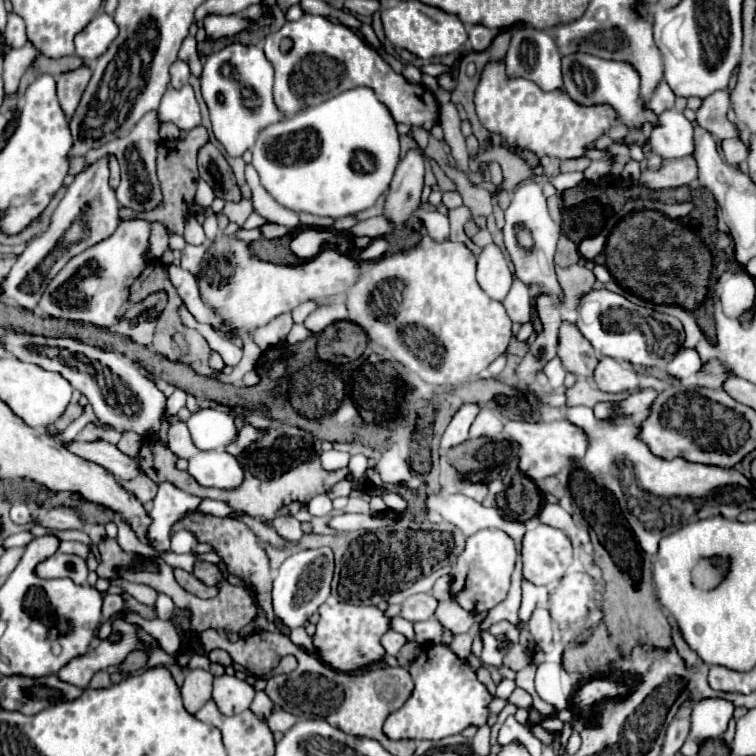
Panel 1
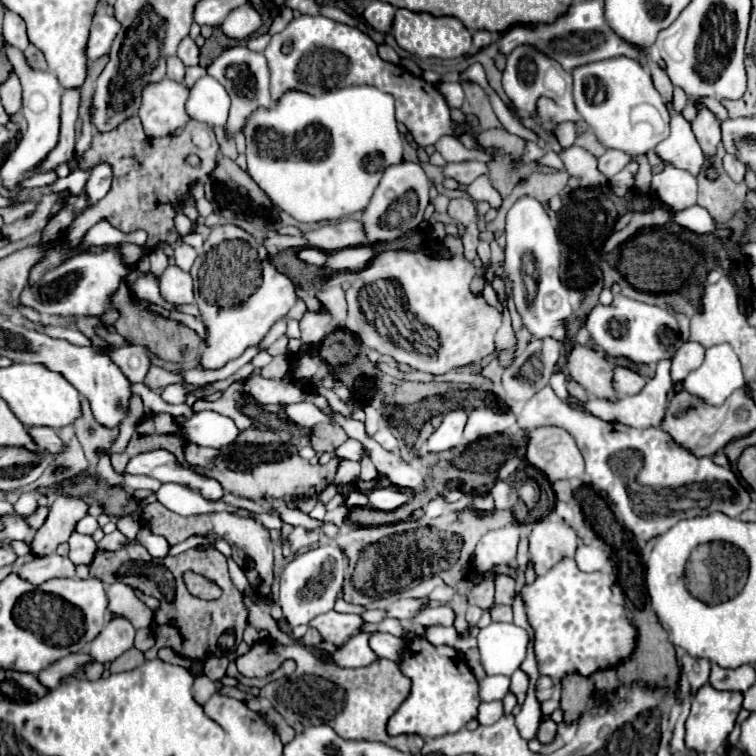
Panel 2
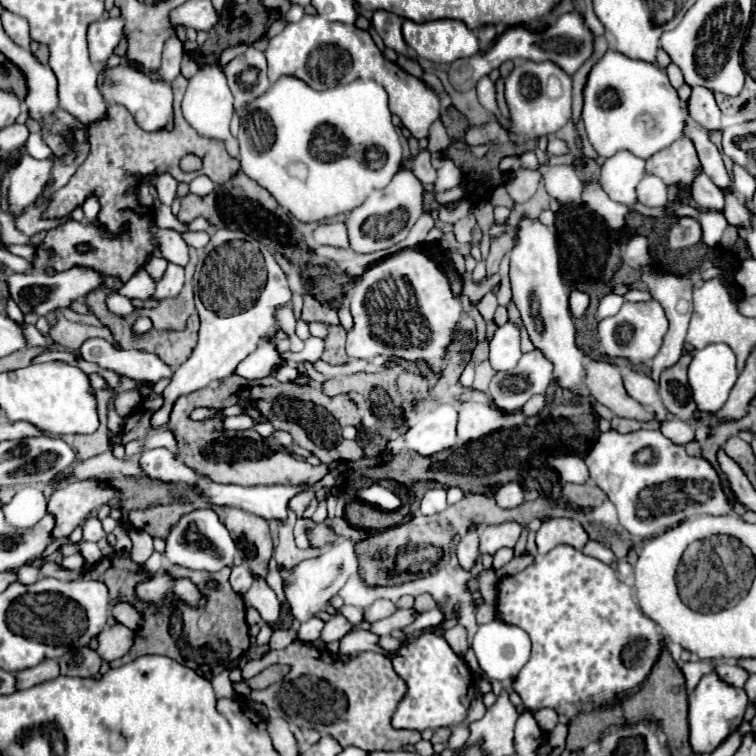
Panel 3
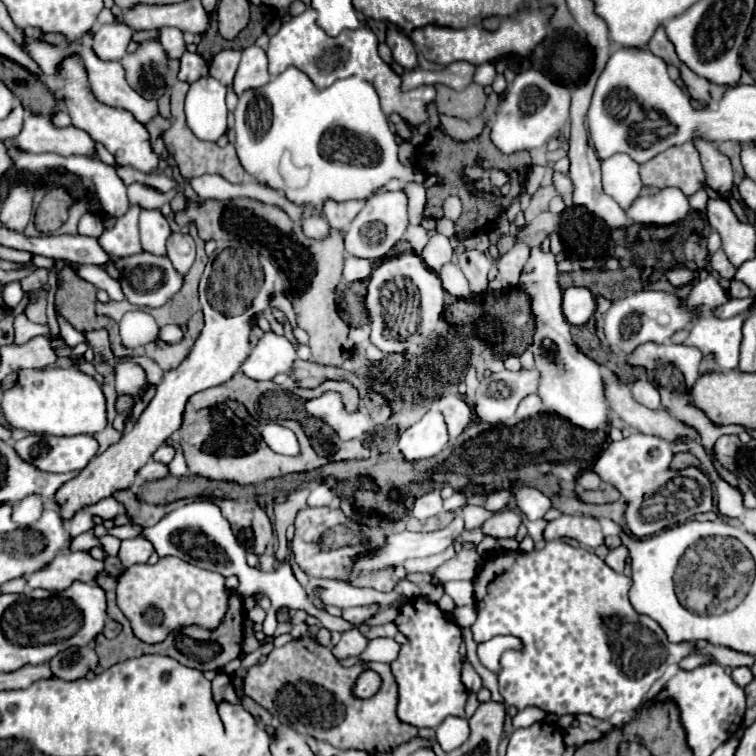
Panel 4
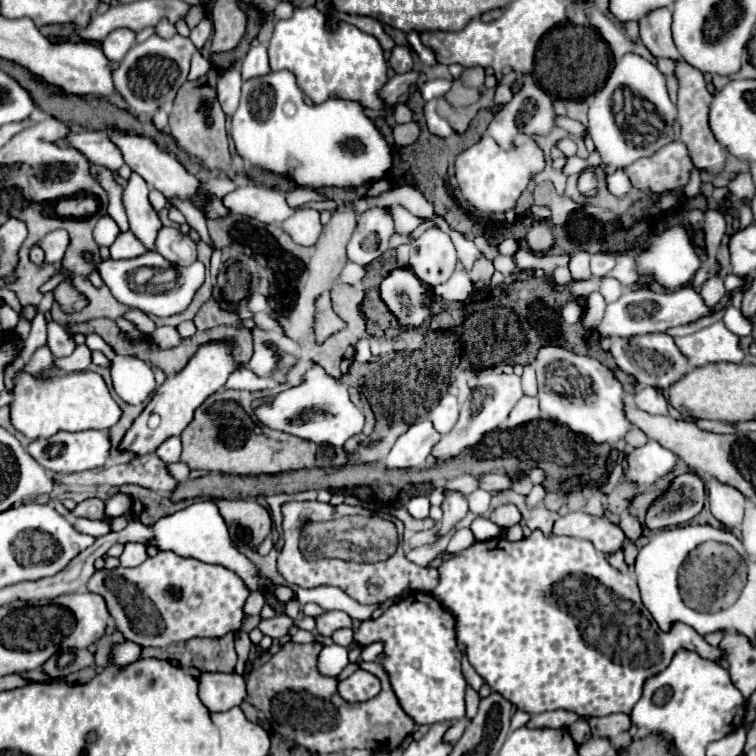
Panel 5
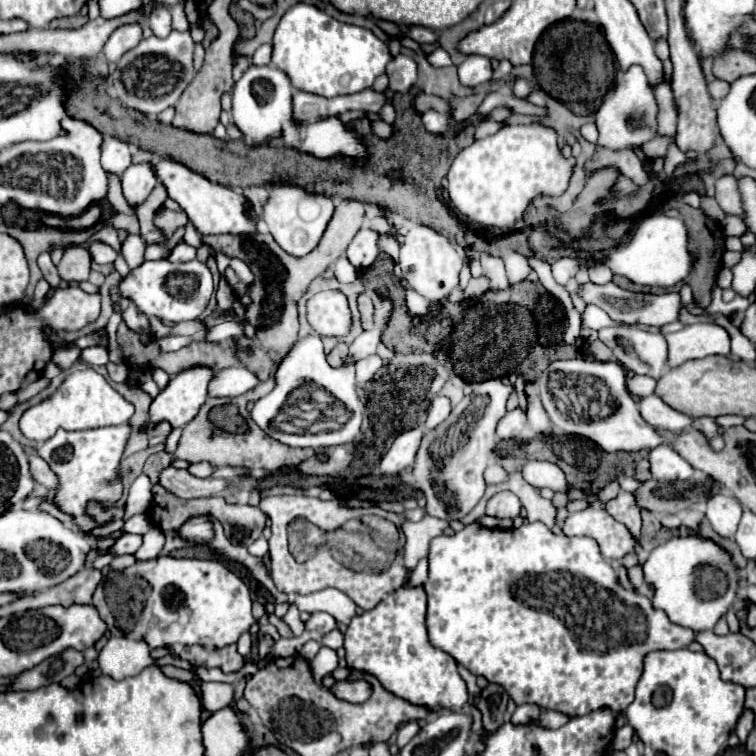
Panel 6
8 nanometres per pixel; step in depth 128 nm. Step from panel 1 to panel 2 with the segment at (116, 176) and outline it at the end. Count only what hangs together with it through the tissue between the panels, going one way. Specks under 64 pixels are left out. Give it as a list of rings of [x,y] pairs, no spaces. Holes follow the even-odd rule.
[[[98,164],[96,168],[92,168],[90,178],[86,182],[88,204],[96,204],[102,196],[106,196],[106,192],[110,190],[110,184],[112,184],[112,170],[108,164]]]

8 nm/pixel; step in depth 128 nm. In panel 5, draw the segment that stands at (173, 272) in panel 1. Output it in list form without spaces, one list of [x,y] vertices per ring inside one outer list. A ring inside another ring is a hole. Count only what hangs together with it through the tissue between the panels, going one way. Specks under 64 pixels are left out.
[[[162,226],[158,230],[154,250],[162,254],[166,260],[170,260],[172,264],[180,264],[180,266],[188,266],[196,260],[196,244],[192,242],[192,238],[168,226]]]

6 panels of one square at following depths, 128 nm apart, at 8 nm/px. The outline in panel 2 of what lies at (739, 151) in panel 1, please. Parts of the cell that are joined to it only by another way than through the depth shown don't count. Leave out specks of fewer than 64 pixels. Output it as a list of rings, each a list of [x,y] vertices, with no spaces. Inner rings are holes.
[[[726,154],[726,156],[724,156],[724,170],[728,172],[728,176],[730,176],[736,184],[744,182],[746,166],[744,166],[740,160],[736,160],[736,156],[732,156],[732,154]]]

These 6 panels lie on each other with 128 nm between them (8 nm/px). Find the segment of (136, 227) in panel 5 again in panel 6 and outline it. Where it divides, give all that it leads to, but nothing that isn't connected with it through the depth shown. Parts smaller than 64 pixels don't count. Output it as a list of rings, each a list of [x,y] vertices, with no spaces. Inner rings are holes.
[[[154,162],[132,164],[122,176],[122,190],[128,206],[138,206],[148,198],[152,188],[158,184],[158,176],[154,170]]]

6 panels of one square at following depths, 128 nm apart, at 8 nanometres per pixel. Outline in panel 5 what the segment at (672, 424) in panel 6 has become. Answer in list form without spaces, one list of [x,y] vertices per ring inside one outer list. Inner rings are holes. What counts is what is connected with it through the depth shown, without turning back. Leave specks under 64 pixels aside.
[[[644,386],[644,388],[638,388],[636,394],[634,394],[634,402],[640,410],[648,412],[648,414],[662,414],[666,416],[668,414],[668,402],[666,402],[666,396],[652,388],[652,386]]]

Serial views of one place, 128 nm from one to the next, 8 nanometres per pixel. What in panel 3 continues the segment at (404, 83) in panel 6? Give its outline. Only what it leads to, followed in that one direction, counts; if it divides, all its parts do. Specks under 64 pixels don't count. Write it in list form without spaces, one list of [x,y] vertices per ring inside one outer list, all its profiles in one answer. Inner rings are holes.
[[[378,10],[372,18],[372,24],[374,24],[374,30],[378,32],[378,36],[382,38],[384,46],[396,50],[398,54],[404,54],[408,56],[410,60],[416,60],[414,56],[408,54],[408,46],[404,42],[404,38],[400,38],[402,34],[402,18],[396,16],[396,14],[390,14],[390,12],[384,12],[384,10]]]

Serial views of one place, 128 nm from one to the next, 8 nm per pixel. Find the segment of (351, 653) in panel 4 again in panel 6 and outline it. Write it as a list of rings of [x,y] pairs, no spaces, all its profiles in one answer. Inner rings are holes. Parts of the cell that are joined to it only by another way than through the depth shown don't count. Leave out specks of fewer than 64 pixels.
[[[338,628],[332,630],[332,632],[328,632],[328,634],[322,638],[322,646],[328,646],[328,648],[332,648],[332,650],[342,648],[342,642],[344,642],[344,634],[342,634]]]

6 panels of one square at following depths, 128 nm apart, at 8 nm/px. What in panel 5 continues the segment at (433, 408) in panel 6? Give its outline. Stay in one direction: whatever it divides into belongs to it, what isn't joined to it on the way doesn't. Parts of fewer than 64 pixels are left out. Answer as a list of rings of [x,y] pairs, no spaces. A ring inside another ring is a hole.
[[[450,396],[450,398],[440,398],[438,406],[430,412],[430,420],[432,420],[434,428],[436,428],[440,434],[450,432],[452,426],[456,424],[458,410],[460,410],[460,406],[458,406],[458,402],[456,402],[454,396]]]

